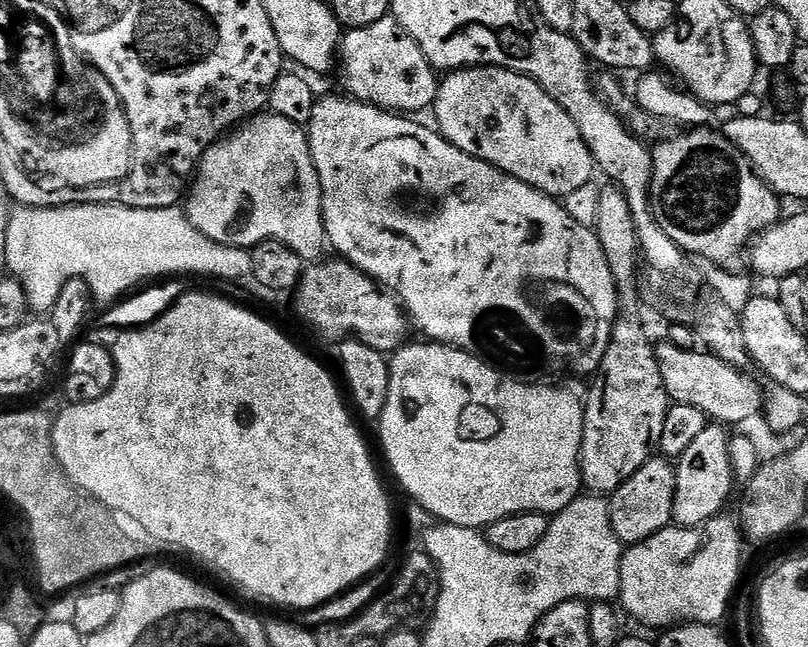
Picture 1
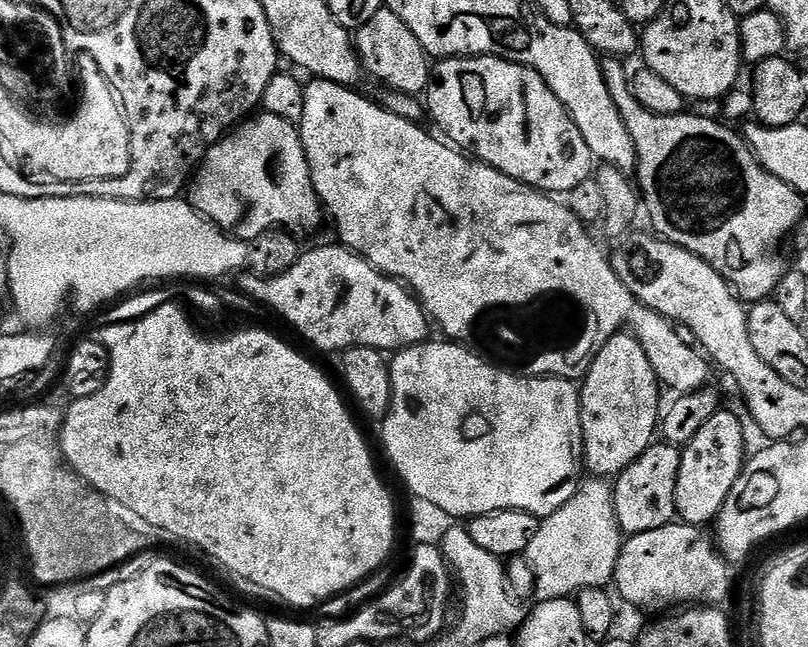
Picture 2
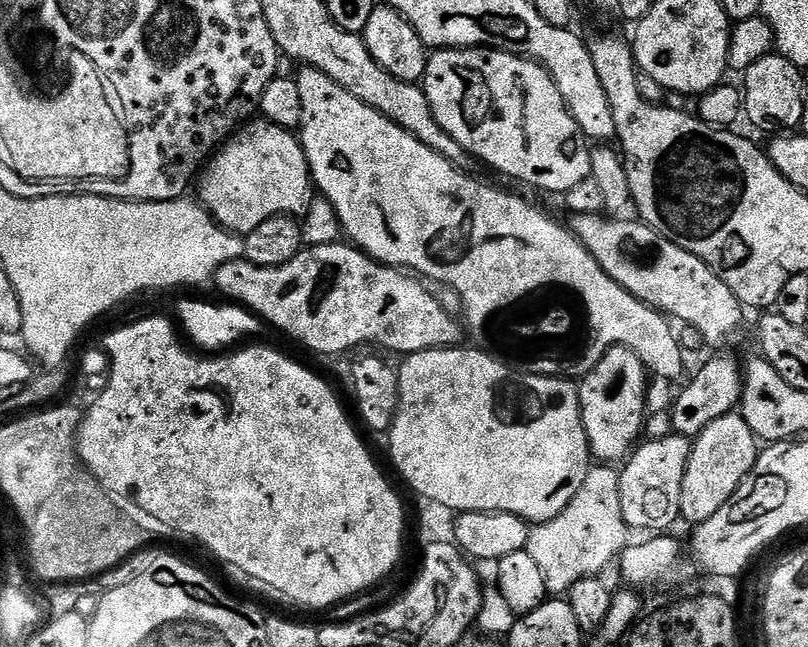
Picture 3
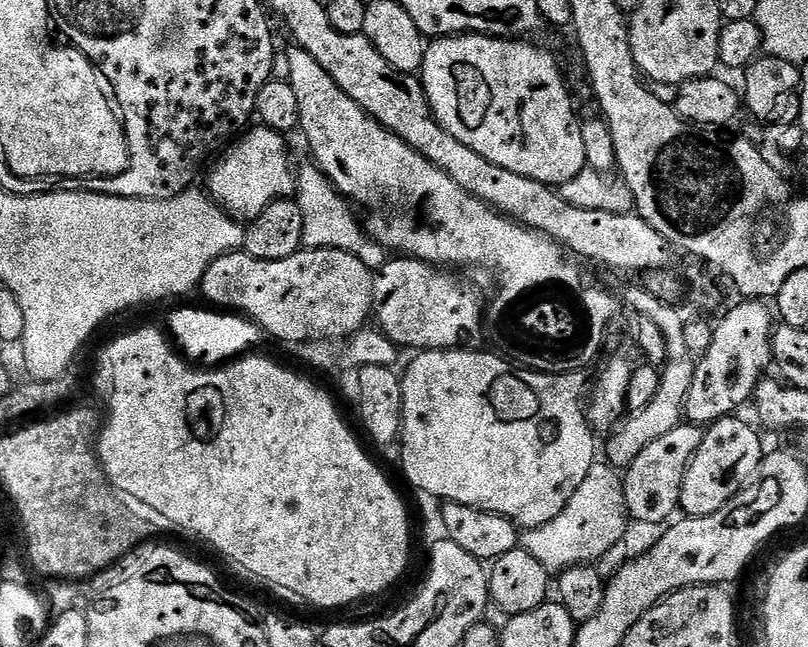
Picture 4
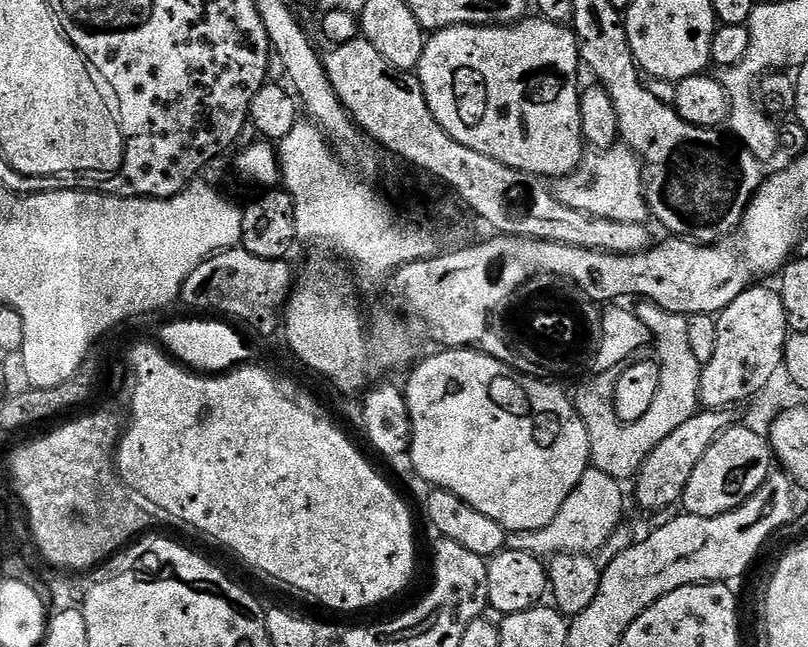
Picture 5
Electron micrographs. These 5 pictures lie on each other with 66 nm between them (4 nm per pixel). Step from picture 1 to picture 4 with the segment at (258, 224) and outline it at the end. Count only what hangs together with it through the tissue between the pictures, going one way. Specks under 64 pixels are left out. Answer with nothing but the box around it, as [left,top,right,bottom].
[206,126,297,222]

